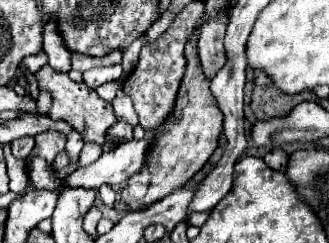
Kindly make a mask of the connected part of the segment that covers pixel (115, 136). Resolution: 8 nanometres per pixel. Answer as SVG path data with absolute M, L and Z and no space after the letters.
M116 122L112 128L108 128L108 138L102 144L104 152L112 152L118 144L132 140L132 126L126 122Z

